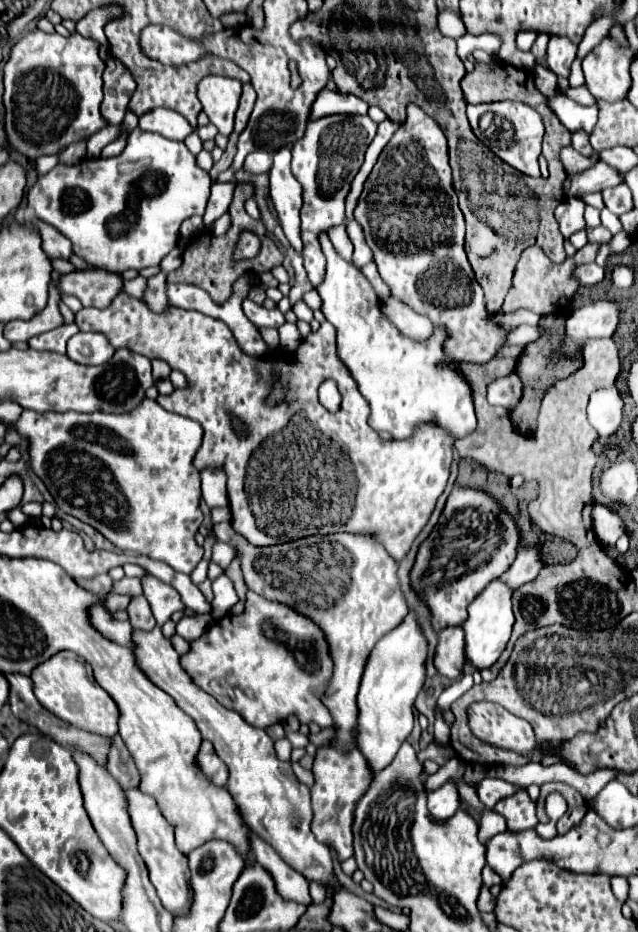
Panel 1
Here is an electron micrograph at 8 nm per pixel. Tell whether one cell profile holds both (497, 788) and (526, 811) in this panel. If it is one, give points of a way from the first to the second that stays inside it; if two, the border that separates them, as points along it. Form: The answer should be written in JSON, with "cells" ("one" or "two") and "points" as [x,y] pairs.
{"cells":"two","points":[[493,810],[493,806],[496,805],[496,803],[500,801],[500,799],[511,797],[513,794],[518,794],[518,791],[525,790]]}

